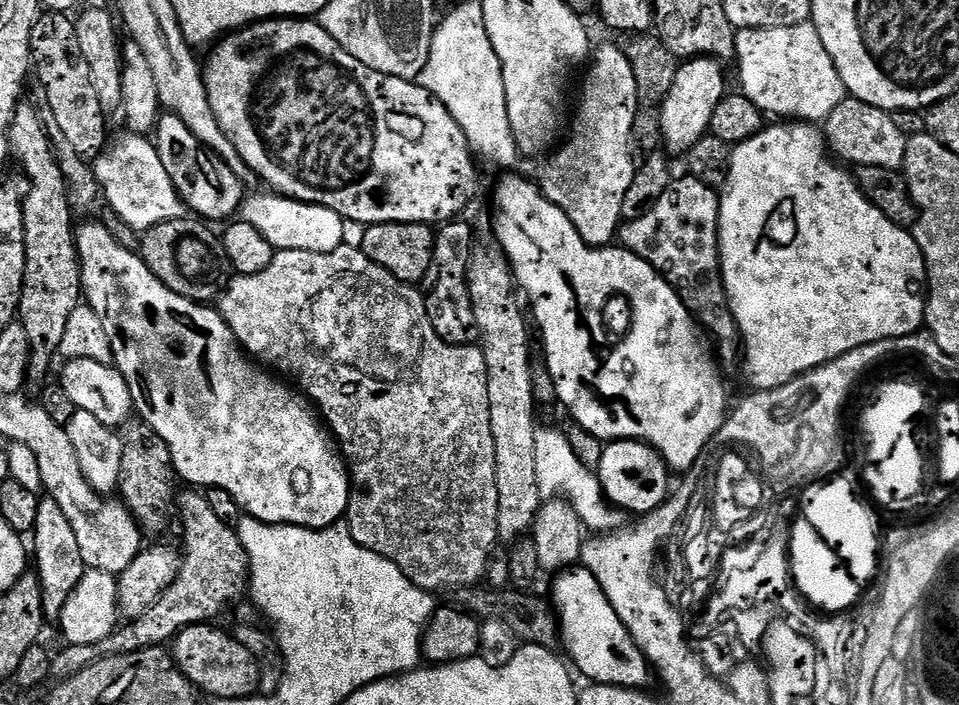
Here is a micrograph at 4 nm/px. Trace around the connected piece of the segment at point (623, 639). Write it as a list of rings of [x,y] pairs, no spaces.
[[[573,566],[559,573],[553,580],[556,581],[552,584],[550,603],[560,622],[563,651],[568,651],[567,659],[574,668],[576,663],[575,671],[580,671],[592,684],[643,689],[648,680],[648,672],[650,676],[648,659],[618,618],[614,606],[610,606],[602,586],[598,586],[598,578],[594,578],[588,568]]]

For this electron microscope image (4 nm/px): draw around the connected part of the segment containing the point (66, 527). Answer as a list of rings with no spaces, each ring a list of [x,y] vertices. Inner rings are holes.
[[[50,498],[41,499],[38,506],[38,522],[34,529],[36,536],[36,552],[34,548],[34,571],[40,577],[42,586],[42,602],[44,615],[48,618],[59,618],[70,594],[78,586],[85,574],[82,550],[78,550],[78,538],[74,538],[74,530],[66,514]]]

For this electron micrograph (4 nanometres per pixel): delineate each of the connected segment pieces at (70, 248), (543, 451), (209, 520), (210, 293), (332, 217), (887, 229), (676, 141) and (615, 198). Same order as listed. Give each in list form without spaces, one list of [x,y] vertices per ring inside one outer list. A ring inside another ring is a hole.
[[[31,103],[16,105],[8,130],[8,143],[14,149],[15,163],[16,160],[20,163],[28,179],[24,197],[26,274],[18,322],[26,330],[26,338],[30,338],[28,384],[43,385],[52,372],[52,363],[57,363],[66,322],[70,322],[70,314],[82,304],[80,259],[76,253],[76,228],[72,224],[74,209],[68,200],[62,170],[58,170],[58,162],[52,153],[52,143]]]
[[[541,427],[536,434],[536,450],[537,481],[540,483],[540,492],[544,498],[556,498],[563,494],[574,506],[581,523],[589,531],[594,530],[593,533],[608,534],[613,531],[613,528],[623,525],[623,513],[614,509],[604,499],[597,473],[584,466],[583,462],[576,457],[571,442],[562,433],[555,432],[552,428]]]
[[[184,490],[188,492],[179,493],[178,496],[178,512],[180,508],[180,512],[184,515],[184,548],[182,547],[182,563],[180,566],[180,572],[174,578],[174,582],[170,587],[162,593],[162,595],[157,598],[156,603],[152,604],[150,607],[145,608],[144,612],[140,617],[134,621],[125,623],[123,626],[117,627],[115,632],[109,634],[106,638],[101,640],[101,642],[96,642],[94,644],[87,644],[86,646],[78,646],[77,644],[65,645],[64,649],[60,652],[56,652],[52,658],[51,664],[51,677],[56,680],[61,680],[66,677],[72,677],[76,673],[80,673],[83,669],[88,665],[92,665],[96,661],[100,661],[104,657],[116,657],[121,656],[122,654],[134,654],[138,650],[142,650],[143,648],[155,648],[157,646],[164,646],[169,643],[175,637],[176,633],[180,631],[182,628],[189,628],[192,624],[206,624],[212,621],[215,621],[215,616],[220,616],[224,611],[227,610],[228,607],[231,606],[235,600],[240,600],[243,596],[246,596],[246,593],[250,588],[250,573],[248,571],[248,555],[246,554],[246,550],[242,546],[242,542],[240,541],[240,533],[237,531],[233,525],[227,524],[226,522],[222,522],[222,518],[218,518],[218,514],[214,514],[214,510],[210,510],[210,502],[208,501],[207,495],[203,491],[200,490]]]
[[[185,218],[164,221],[145,231],[140,237],[138,255],[144,259],[148,269],[172,292],[187,300],[212,302],[234,279],[232,263],[226,258],[223,239],[208,228],[200,218]]]
[[[273,192],[247,195],[241,201],[239,215],[256,230],[277,251],[286,249],[306,250],[308,253],[333,253],[345,243],[346,222],[334,210],[317,204],[300,203]]]
[[[772,122],[749,140],[731,149],[728,174],[722,185],[720,196],[720,274],[724,278],[724,289],[728,295],[728,305],[736,319],[742,341],[742,365],[749,389],[768,392],[796,380],[804,372],[814,372],[830,361],[847,352],[855,354],[858,346],[882,342],[884,339],[898,339],[913,335],[925,327],[924,305],[928,287],[928,271],[918,250],[918,242],[907,228],[900,228],[878,206],[864,197],[864,191],[856,183],[853,173],[843,172],[841,165],[830,157],[826,140],[808,122]]]
[[[711,56],[688,58],[677,67],[674,74],[674,86],[666,94],[664,105],[660,108],[660,135],[663,147],[672,152],[687,153],[703,136],[709,135],[718,102],[726,95],[724,72],[721,61]]]
[[[615,43],[604,44],[597,52],[595,49],[588,66],[584,89],[580,92],[580,105],[572,120],[572,133],[564,145],[561,143],[547,157],[548,165],[538,184],[544,197],[574,222],[578,234],[587,244],[603,248],[617,239],[622,224],[622,202],[638,167],[637,161],[632,161],[632,148],[640,103],[634,70]]]

